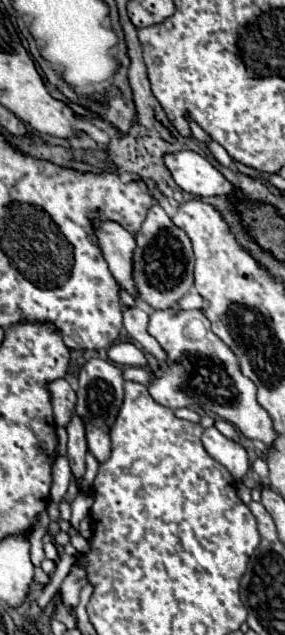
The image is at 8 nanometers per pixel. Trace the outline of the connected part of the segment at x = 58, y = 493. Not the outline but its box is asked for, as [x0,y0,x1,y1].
[50,456,72,504]

